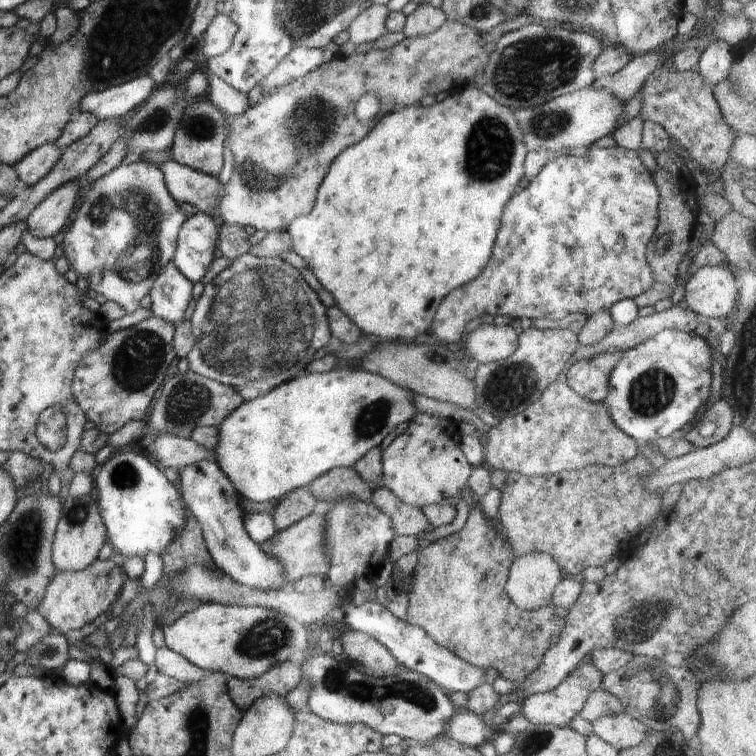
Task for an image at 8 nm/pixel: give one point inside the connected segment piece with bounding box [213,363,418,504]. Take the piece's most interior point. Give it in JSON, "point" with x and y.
{"point":[270,446]}

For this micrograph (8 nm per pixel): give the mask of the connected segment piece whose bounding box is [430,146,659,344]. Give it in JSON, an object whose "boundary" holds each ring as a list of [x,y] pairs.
{"boundary":[[[618,146],[607,148],[588,148],[585,155],[578,157],[572,154],[557,154],[542,167],[540,173],[526,186],[519,189],[510,202],[504,208],[504,214],[501,216],[500,230],[498,230],[498,238],[490,256],[490,262],[486,264],[484,272],[470,284],[456,288],[454,292],[450,292],[450,296],[446,296],[446,300],[442,300],[442,304],[438,306],[438,312],[434,316],[434,322],[431,324],[430,330],[434,332],[434,336],[442,342],[442,344],[450,344],[450,342],[458,342],[465,338],[470,326],[480,318],[490,320],[496,314],[511,316],[513,320],[521,318],[552,318],[552,320],[560,320],[564,316],[572,312],[580,312],[587,317],[595,312],[609,310],[613,304],[624,298],[635,300],[638,295],[649,290],[653,286],[653,270],[645,257],[647,244],[650,242],[654,231],[659,223],[659,192],[654,184],[651,172],[641,161],[637,151],[626,150]]]}

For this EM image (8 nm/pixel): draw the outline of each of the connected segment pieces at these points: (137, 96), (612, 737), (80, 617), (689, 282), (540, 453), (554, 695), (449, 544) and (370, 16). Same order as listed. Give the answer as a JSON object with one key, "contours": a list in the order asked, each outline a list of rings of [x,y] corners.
{"contours":[[[[150,75],[114,85],[103,91],[92,92],[80,103],[79,111],[90,111],[98,120],[120,119],[130,115],[151,97],[160,84]]],[[[630,714],[601,716],[592,723],[593,733],[618,750],[635,747],[649,731],[649,728]]],[[[99,557],[86,568],[79,571],[57,571],[44,591],[44,598],[37,606],[38,612],[48,621],[52,631],[68,636],[70,630],[78,630],[94,620],[101,620],[110,611],[125,583],[125,574],[118,558],[101,560]]],[[[726,263],[704,265],[686,279],[683,301],[695,314],[729,318],[737,305],[739,285],[735,271]]],[[[554,382],[542,396],[516,416],[502,419],[496,426],[489,427],[483,434],[485,465],[492,469],[502,469],[507,473],[515,472],[526,476],[548,476],[562,471],[582,468],[586,465],[615,467],[632,460],[640,452],[639,444],[624,434],[609,415],[603,403],[582,398],[566,382]]],[[[586,659],[578,664],[554,690],[526,697],[520,714],[526,717],[530,725],[546,723],[557,727],[568,726],[568,722],[583,710],[589,694],[601,689],[603,675],[590,659]]],[[[476,503],[471,508],[466,524],[459,531],[416,551],[418,562],[409,580],[412,589],[408,595],[406,622],[423,628],[436,640],[435,643],[470,664],[492,664],[498,667],[500,676],[511,678],[515,684],[529,677],[541,663],[544,653],[558,642],[566,621],[556,615],[554,605],[526,612],[516,608],[506,596],[504,584],[517,556],[508,540],[504,540],[490,525],[480,505]]],[[[372,5],[362,11],[347,28],[352,44],[374,42],[388,32],[385,22],[389,10],[386,5]]]]}

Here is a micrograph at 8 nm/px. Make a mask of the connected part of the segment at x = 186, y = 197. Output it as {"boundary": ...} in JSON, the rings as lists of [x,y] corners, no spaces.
{"boundary":[[[169,161],[158,165],[165,176],[167,189],[178,203],[187,202],[201,213],[214,215],[218,212],[224,194],[218,177],[194,170],[187,165]]]}

